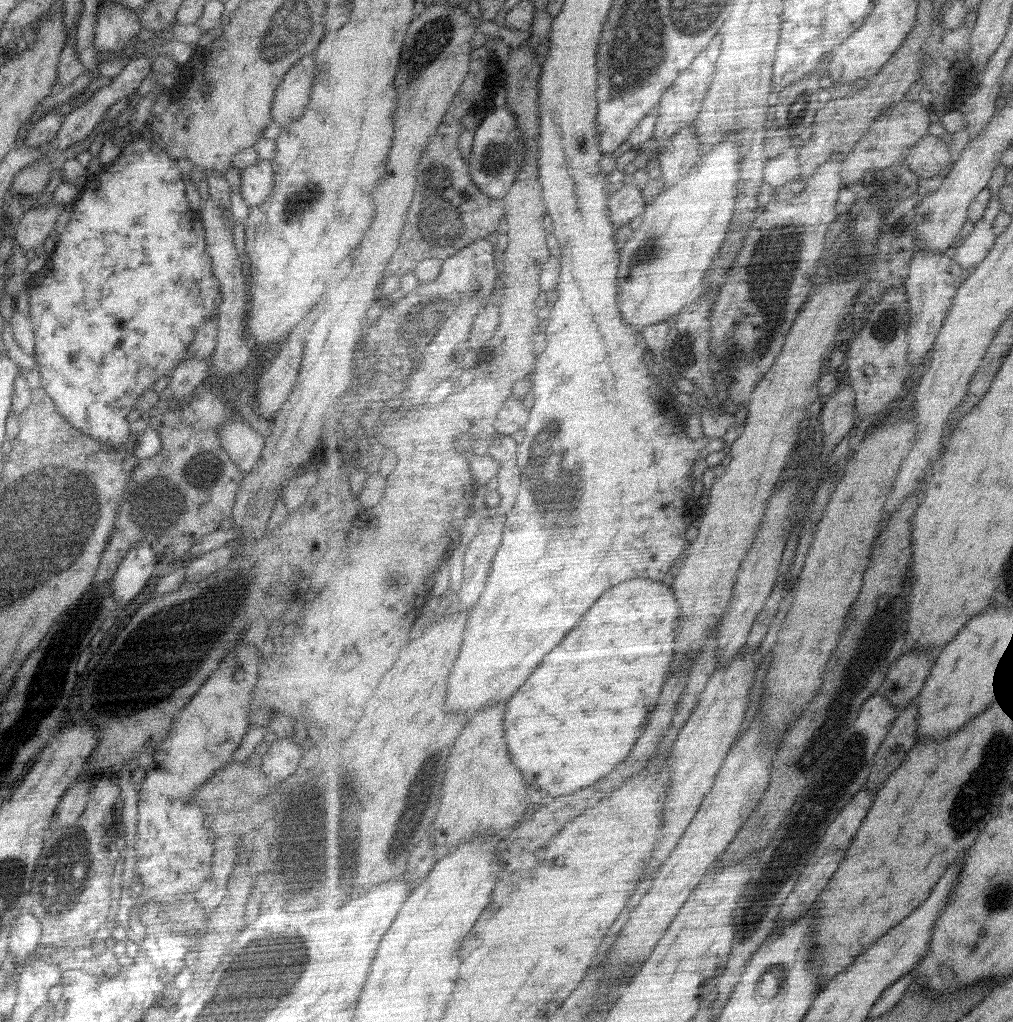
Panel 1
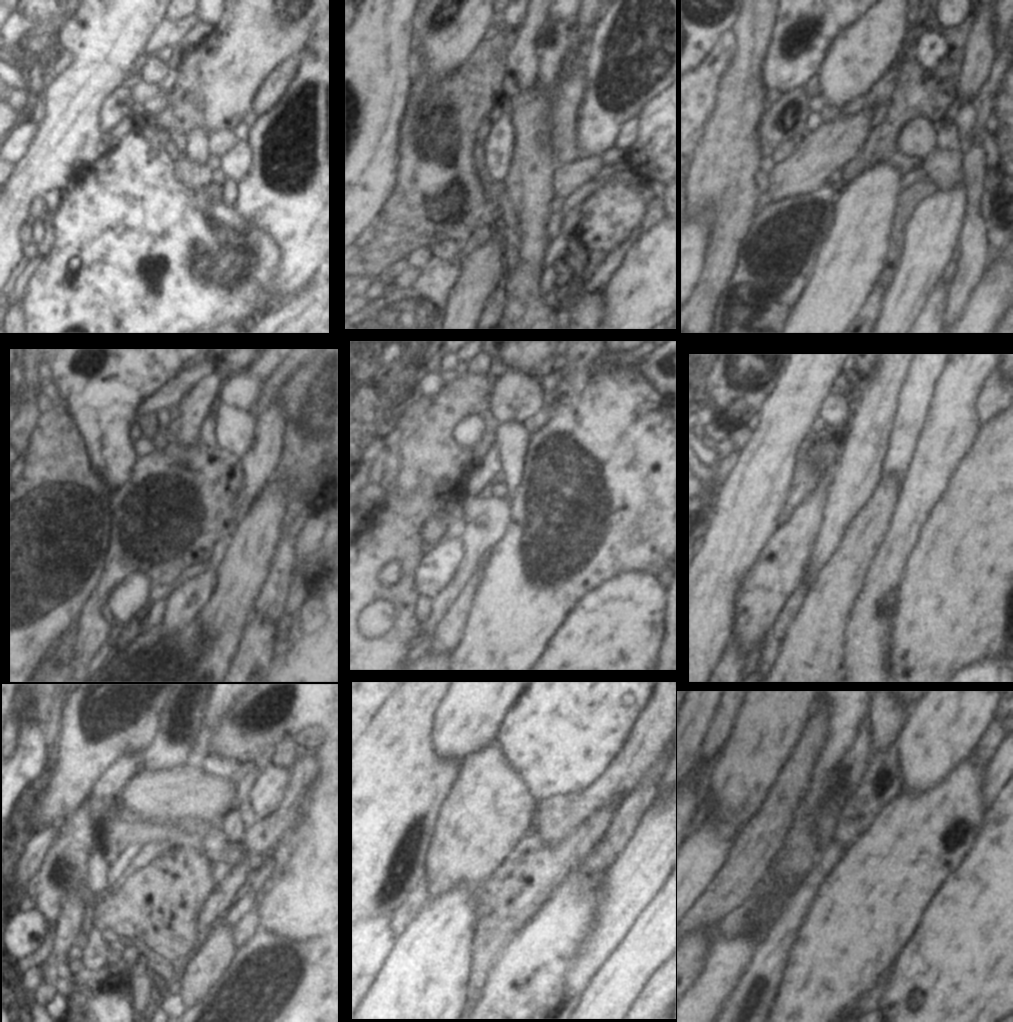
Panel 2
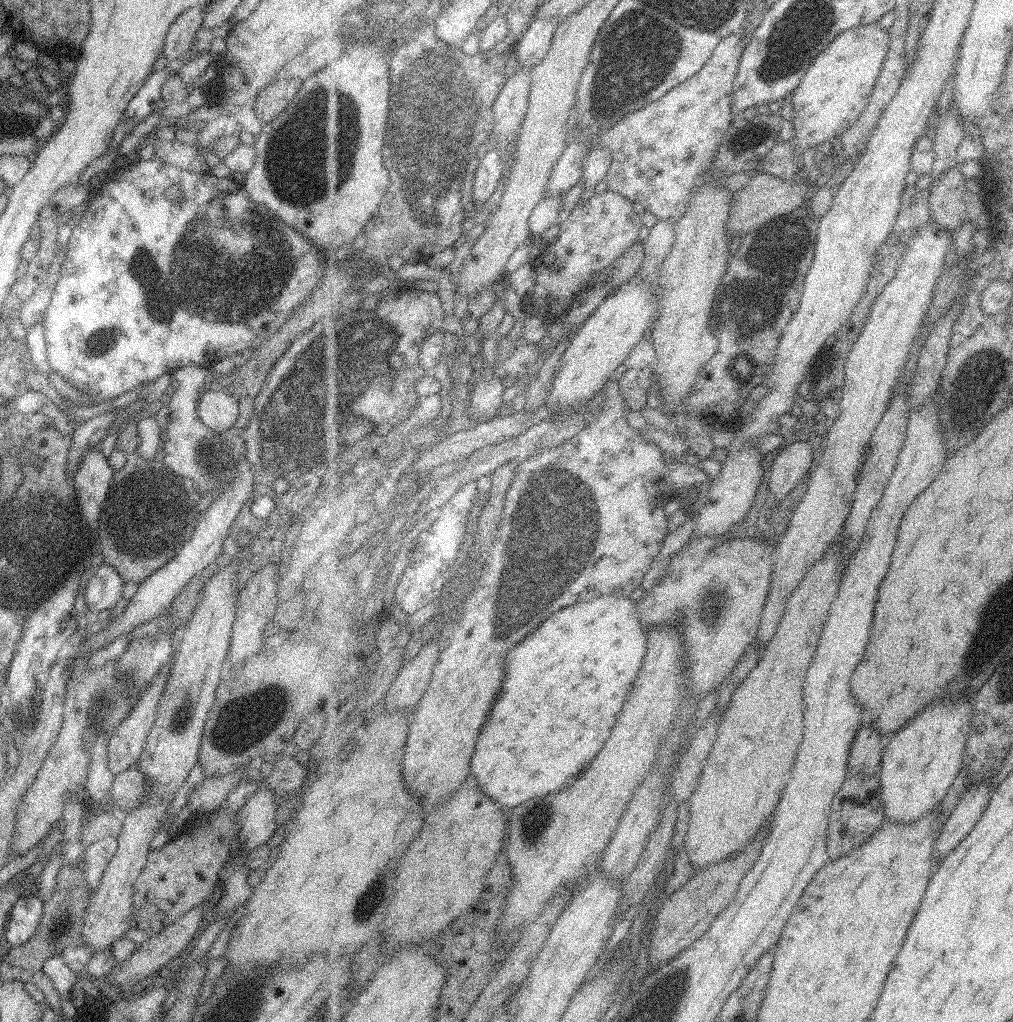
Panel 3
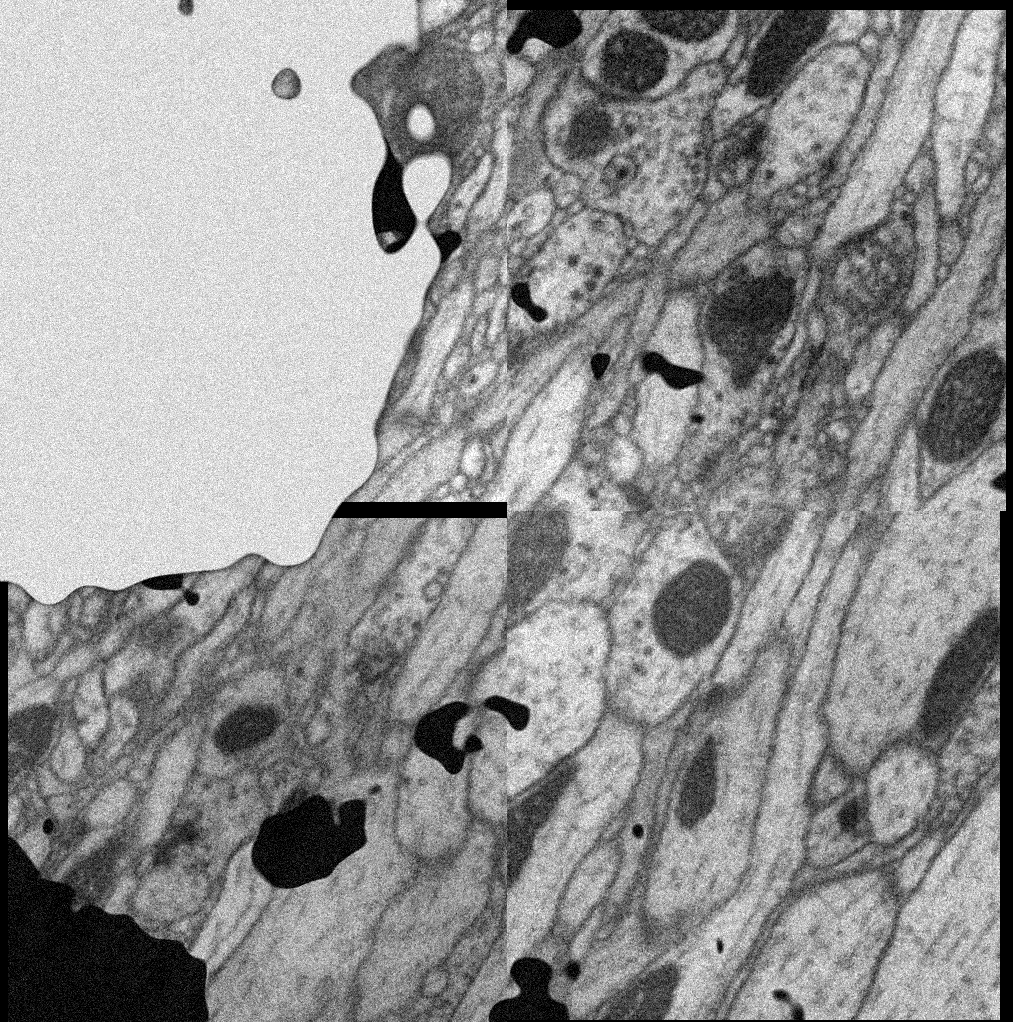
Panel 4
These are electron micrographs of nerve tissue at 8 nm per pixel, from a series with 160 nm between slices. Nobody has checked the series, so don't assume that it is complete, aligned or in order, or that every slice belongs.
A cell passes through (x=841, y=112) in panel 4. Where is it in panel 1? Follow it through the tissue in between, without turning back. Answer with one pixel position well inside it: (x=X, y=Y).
(x=864, y=55)

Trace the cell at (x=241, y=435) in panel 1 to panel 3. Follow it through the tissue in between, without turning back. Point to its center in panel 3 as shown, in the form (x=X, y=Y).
(x=217, y=409)

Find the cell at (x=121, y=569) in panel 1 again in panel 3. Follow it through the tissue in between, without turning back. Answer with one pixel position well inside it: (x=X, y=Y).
(x=102, y=591)

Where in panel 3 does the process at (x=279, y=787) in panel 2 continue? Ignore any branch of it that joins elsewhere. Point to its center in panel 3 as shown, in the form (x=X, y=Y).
(x=257, y=818)

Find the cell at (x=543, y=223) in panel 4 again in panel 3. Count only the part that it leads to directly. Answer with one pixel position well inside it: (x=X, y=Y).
(x=667, y=28)

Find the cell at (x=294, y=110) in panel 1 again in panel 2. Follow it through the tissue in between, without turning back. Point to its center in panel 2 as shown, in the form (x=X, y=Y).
(x=278, y=81)

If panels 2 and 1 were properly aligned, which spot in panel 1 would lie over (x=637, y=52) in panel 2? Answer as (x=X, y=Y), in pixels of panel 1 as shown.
(x=630, y=65)

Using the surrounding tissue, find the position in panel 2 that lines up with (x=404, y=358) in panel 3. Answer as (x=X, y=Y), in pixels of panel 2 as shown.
(x=416, y=346)

